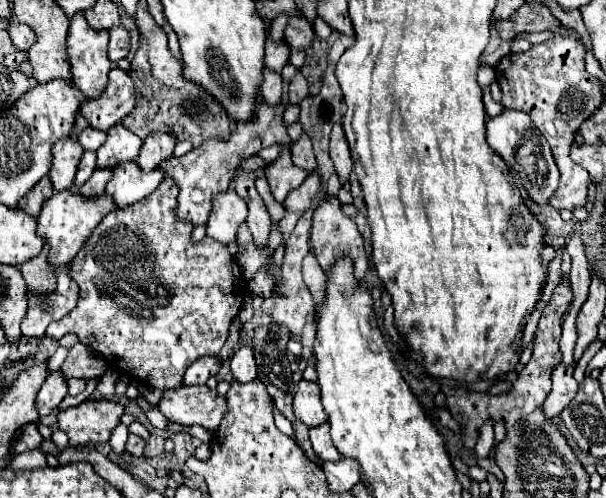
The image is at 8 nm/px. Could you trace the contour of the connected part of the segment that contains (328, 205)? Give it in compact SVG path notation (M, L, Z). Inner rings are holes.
M326 196L320 206L316 208L314 212L314 222L312 222L312 246L314 246L314 252L316 252L316 258L322 266L322 270L330 268L334 264L336 258L340 256L350 256L354 260L354 274L358 280L364 278L366 270L368 270L368 254L366 254L366 248L364 248L364 240L362 240L362 234L358 232L356 228L356 222L346 216L342 212L342 204L336 196Z

